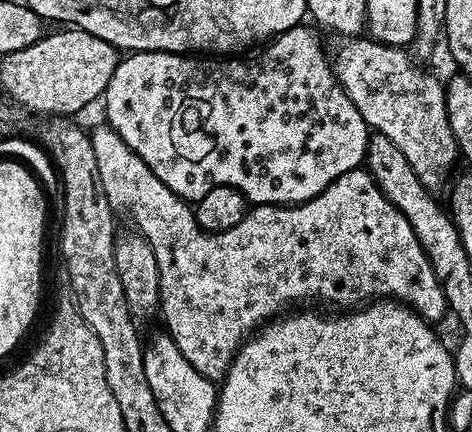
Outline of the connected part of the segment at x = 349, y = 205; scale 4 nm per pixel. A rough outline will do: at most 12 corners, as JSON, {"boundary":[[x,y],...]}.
{"boundary":[[107,123],[98,178],[158,258],[186,362],[223,381],[303,300],[449,311],[363,167],[203,232]]}

